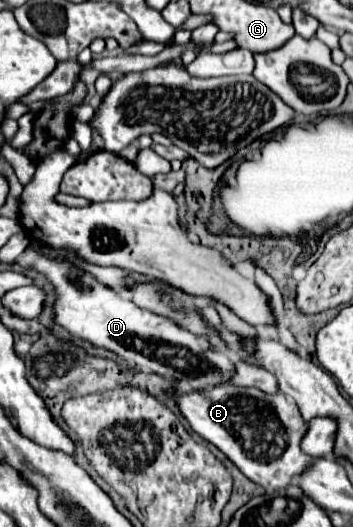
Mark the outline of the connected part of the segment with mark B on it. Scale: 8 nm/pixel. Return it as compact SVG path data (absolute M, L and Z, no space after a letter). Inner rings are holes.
M214 386L212 390L192 390L184 392L182 388L172 388L172 400L176 402L180 414L188 420L190 428L214 444L220 452L224 452L238 468L244 472L252 482L266 488L266 492L278 490L288 486L300 472L304 472L310 464L310 456L306 456L300 450L300 440L306 432L306 422L292 398L284 394L264 394L256 388L244 388L244 386Z

